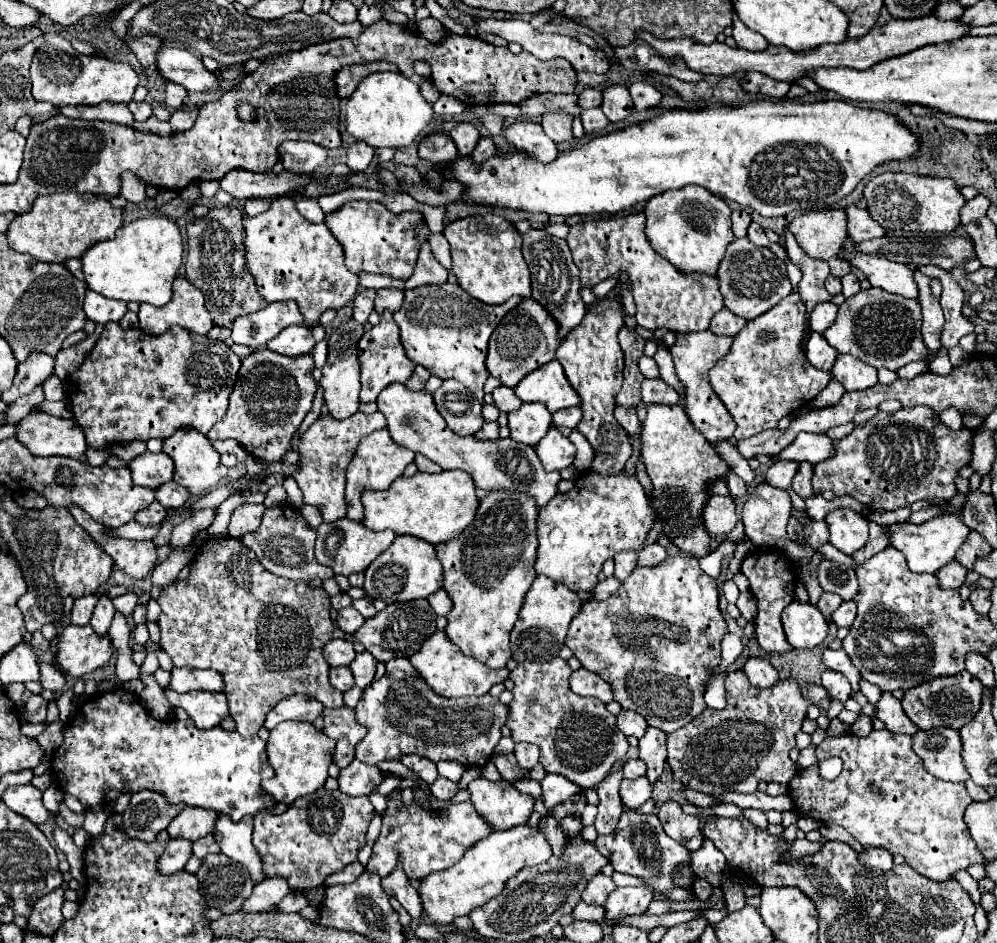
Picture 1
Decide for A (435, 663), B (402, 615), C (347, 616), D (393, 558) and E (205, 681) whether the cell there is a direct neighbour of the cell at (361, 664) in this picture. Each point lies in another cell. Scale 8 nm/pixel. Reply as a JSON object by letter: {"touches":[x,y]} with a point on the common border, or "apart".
{"A":"apart","B":{"touches":[372,654]},"C":"apart","D":"apart","E":"apart"}

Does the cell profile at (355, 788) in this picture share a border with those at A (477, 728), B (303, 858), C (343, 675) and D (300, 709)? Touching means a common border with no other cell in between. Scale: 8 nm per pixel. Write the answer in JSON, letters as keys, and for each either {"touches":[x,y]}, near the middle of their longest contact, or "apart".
{"A":{"touches":[364,762]},"B":{"touches":[351,795]},"C":"apart","D":"apart"}

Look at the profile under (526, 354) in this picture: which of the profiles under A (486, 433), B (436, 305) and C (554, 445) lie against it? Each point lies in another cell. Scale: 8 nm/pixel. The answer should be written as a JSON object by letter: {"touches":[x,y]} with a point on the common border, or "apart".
{"A":"apart","B":{"touches":[492,334]},"C":"apart"}

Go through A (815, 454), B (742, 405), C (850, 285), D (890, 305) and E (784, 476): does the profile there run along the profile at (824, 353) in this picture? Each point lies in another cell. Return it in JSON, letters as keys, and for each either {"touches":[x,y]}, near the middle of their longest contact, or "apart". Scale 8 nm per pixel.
{"A":"apart","B":{"touches":[808,360]},"C":"apart","D":{"touches":[829,344]},"E":"apart"}

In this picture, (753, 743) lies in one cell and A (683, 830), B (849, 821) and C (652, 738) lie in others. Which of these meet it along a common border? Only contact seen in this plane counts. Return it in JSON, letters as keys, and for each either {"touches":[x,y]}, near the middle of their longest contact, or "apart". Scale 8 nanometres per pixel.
{"A":"apart","B":{"touches":[792,776]},"C":{"touches":[666,748]}}

